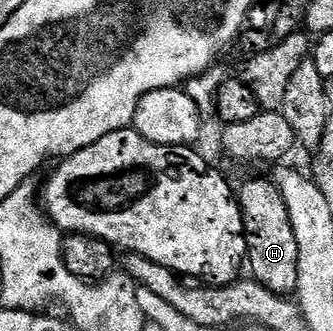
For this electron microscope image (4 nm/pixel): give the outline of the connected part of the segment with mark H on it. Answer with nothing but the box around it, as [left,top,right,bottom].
[235,177,298,297]

